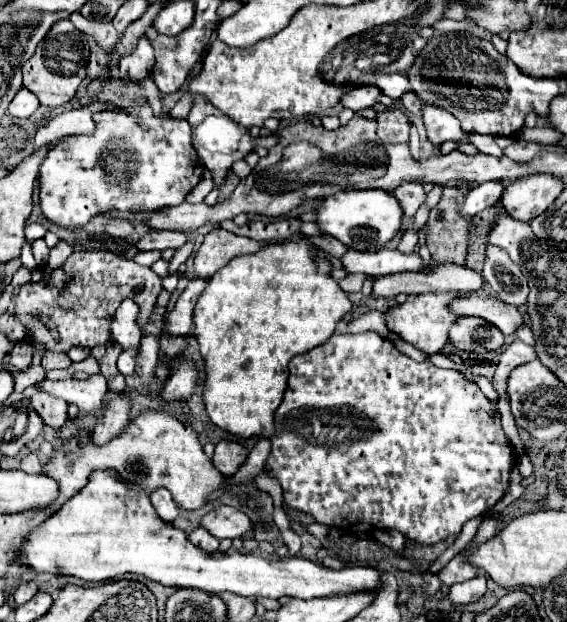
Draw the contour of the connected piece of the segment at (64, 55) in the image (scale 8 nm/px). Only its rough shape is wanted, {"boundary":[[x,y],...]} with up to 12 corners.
{"boundary":[[58,20],[22,66],[40,104],[62,106],[84,80],[90,46]]}

